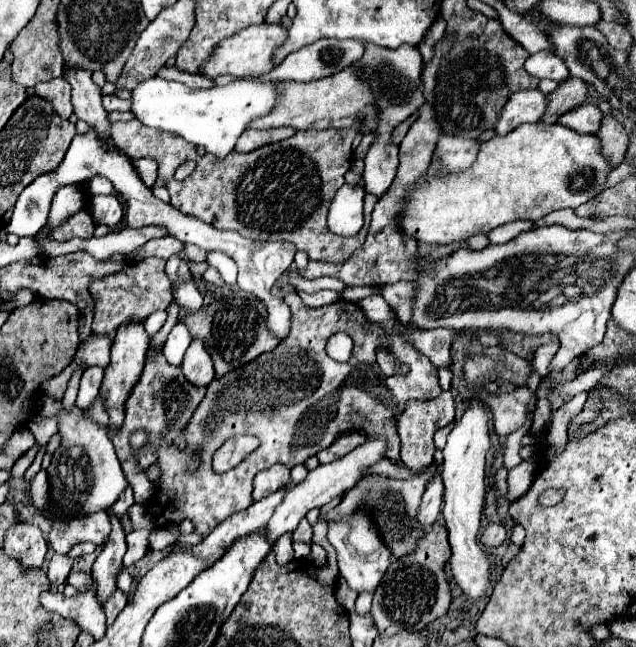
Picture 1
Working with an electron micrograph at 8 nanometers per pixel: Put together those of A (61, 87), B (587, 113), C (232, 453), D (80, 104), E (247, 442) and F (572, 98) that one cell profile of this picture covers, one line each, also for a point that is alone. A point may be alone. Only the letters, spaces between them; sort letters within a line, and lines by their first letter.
A
B
C E
D
F

